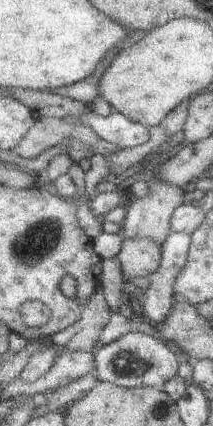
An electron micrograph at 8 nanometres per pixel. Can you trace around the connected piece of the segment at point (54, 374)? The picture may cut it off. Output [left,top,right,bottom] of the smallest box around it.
[27,351,96,397]

